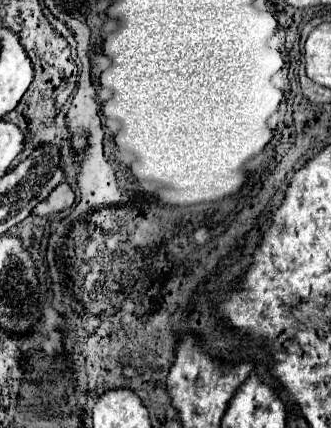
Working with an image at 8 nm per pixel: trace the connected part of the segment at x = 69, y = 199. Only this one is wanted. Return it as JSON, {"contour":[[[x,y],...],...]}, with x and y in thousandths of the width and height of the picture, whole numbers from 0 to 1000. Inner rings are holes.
{"contour":[[[178,428],[154,446],[154,456],[100,488],[100,502],[136,507],[136,502],[154,502],[154,498],[196,493],[196,488],[208,488],[221,479],[221,470],[227,470],[227,451],[215,446],[215,437],[202,428]]]}

